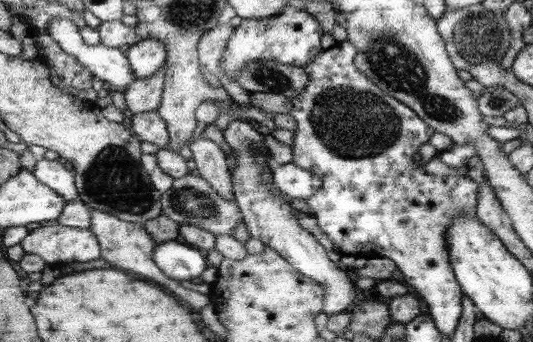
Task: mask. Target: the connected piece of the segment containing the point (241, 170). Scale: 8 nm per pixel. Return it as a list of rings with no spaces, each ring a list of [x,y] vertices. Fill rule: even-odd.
[[[232,120],[223,130],[224,140],[230,146],[235,160],[235,167],[231,169],[233,193],[240,206],[240,212],[243,213],[243,222],[250,236],[261,240],[272,250],[283,255],[297,271],[325,286],[327,296],[325,296],[324,312],[327,315],[349,312],[351,306],[358,300],[358,294],[352,284],[353,280],[350,280],[348,274],[328,258],[324,246],[320,246],[316,238],[302,228],[301,222],[298,221],[297,210],[290,205],[286,197],[279,195],[281,192],[274,185],[265,185],[261,181],[263,168],[260,166],[267,164],[269,150],[264,143],[266,131],[256,130],[254,127],[254,124],[242,120]]]

